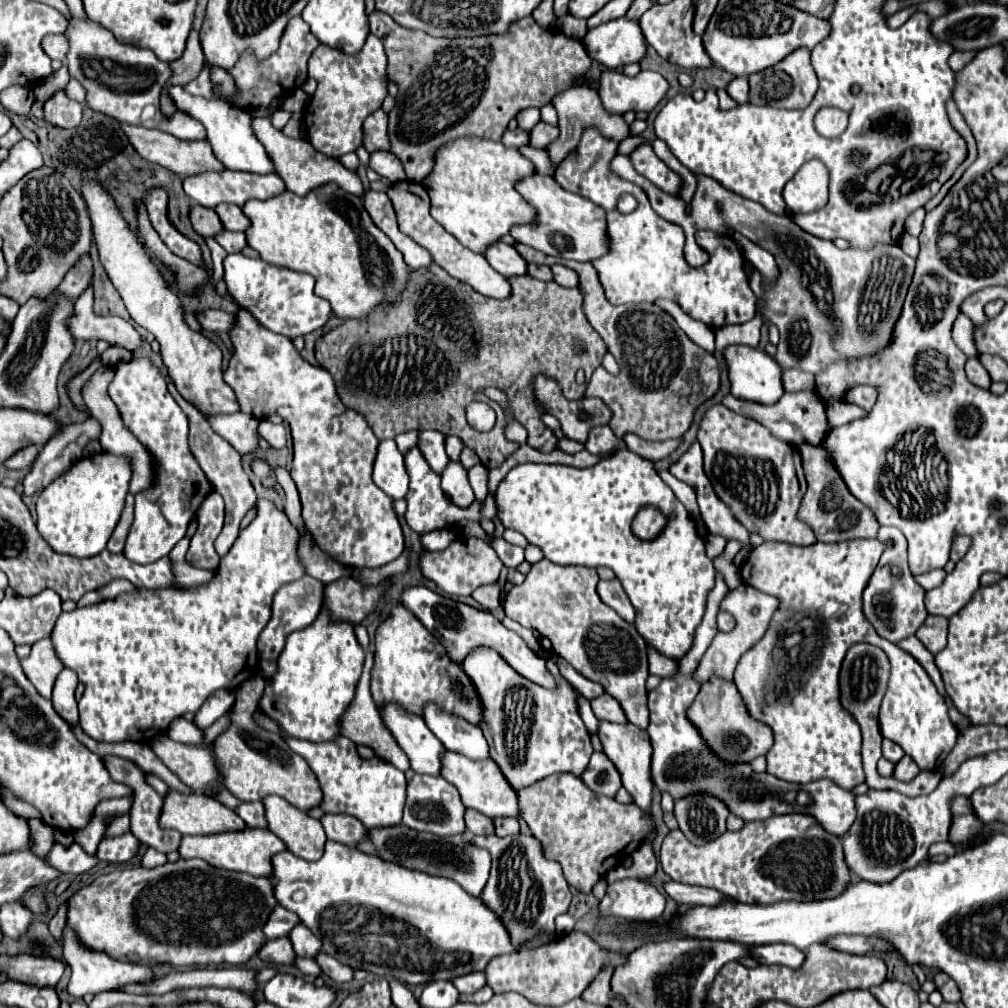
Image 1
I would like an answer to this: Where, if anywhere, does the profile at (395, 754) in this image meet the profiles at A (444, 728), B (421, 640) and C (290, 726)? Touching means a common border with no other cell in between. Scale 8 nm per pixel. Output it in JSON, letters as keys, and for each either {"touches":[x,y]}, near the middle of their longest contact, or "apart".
{"A":"apart","B":{"touches":[369,683]},"C":{"touches":[353,693]}}

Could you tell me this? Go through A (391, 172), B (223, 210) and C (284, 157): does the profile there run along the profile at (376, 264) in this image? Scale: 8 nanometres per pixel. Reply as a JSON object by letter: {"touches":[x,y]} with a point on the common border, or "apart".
{"A":"apart","B":{"touches":[246,217]},"C":{"touches":[324,186]}}

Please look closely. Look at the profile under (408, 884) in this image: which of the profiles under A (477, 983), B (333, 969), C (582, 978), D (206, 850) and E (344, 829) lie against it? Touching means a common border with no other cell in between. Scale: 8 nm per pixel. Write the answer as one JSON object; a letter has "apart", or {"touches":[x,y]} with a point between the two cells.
{"A":{"touches":[468,974]},"B":{"touches":[337,959]},"C":{"touches":[498,955]},"D":{"touches":[272,862]},"E":{"touches":[341,843]}}

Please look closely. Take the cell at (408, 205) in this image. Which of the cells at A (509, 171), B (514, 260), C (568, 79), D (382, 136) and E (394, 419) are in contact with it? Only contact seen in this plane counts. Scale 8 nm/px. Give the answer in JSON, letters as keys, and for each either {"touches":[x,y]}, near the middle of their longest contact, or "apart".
{"A":{"touches":[444,227]},"B":{"touches":[494,268]},"C":{"touches":[414,181]},"D":"apart","E":{"touches":[472,287]}}

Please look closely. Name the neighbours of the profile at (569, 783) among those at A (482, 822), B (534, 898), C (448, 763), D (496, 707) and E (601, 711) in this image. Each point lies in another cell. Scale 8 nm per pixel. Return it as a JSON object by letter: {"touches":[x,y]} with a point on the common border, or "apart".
{"A":"apart","B":{"touches":[552,860]},"C":{"touches":[519,804]},"D":{"touches":[548,776]},"E":"apart"}

